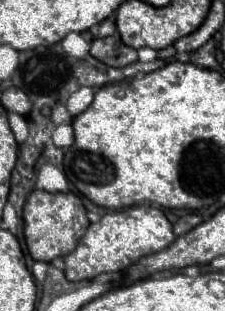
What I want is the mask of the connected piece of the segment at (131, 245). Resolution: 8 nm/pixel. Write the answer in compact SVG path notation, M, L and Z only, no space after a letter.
M149 204L109 212L99 222L89 224L77 248L65 256L65 276L67 280L89 280L103 272L121 272L139 256L167 248L173 238L175 236L171 232L171 224L163 216L163 212Z

